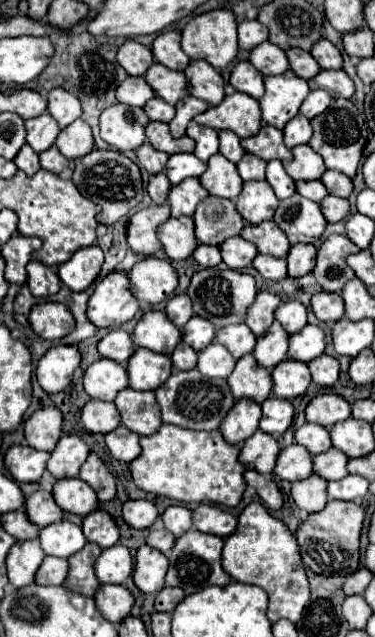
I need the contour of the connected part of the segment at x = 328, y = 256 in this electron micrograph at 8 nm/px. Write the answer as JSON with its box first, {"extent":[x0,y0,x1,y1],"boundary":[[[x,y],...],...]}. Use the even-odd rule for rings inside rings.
{"extent":[313,235,359,293],"boundary":[[[331,235],[323,241],[317,251],[317,265],[313,269],[313,275],[323,291],[341,293],[345,283],[355,277],[353,269],[345,263],[345,259],[347,255],[357,251],[359,247],[351,239],[347,239],[347,235]]]}

